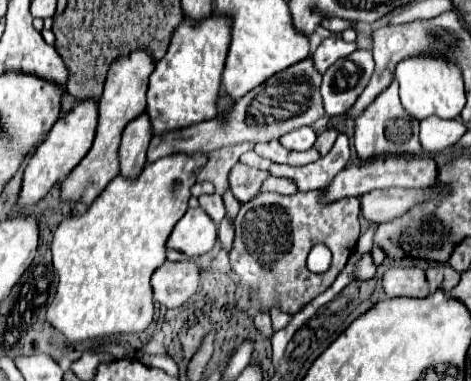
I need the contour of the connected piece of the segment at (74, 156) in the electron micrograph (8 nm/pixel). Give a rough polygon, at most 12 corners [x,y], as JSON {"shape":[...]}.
{"shape":[[97,101],[53,125],[23,171],[19,207],[39,203],[91,149]]}

